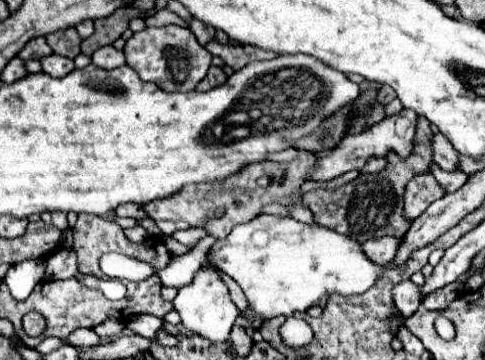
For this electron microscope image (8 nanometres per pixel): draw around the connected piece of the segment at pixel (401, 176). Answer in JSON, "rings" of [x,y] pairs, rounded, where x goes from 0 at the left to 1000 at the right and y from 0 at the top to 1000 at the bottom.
{"rings":[[[864,322],[847,433],[823,439],[814,428],[802,428],[798,461],[786,478],[773,478],[773,483],[744,478],[728,506],[691,528],[654,522],[654,528],[629,533],[621,544],[621,567],[645,589],[645,606],[658,628],[724,656],[740,678],[761,661],[786,661],[786,656],[831,661],[843,633],[839,611],[831,611],[831,528],[835,528],[839,500],[847,500],[847,489],[885,478],[885,450],[893,444],[889,378],[893,372],[885,361],[885,333],[876,322]]]}

